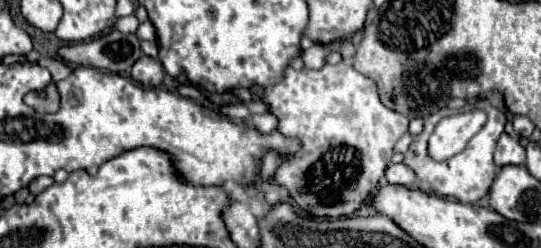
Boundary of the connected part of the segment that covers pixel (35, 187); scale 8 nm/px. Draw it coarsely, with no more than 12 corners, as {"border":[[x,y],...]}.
{"border":[[48,176],[36,178],[29,186],[33,195],[38,195],[54,183]]}

